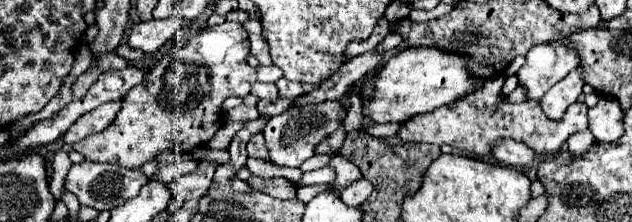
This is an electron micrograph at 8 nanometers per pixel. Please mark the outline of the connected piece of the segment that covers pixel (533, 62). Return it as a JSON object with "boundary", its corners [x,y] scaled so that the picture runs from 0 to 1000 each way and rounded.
{"boundary":[[[883,167],[880,185],[848,203],[835,230],[832,293],[820,320],[820,356],[823,356],[823,383],[829,383],[835,401],[835,446],[854,455],[873,383],[880,383],[886,356],[892,356],[915,293],[918,293],[915,212],[902,185],[902,167]]]}

